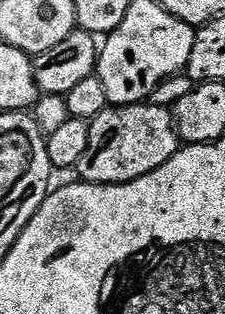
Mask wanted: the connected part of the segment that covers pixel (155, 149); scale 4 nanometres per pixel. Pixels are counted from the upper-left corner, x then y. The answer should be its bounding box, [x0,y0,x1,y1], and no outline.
[77,103,181,185]

